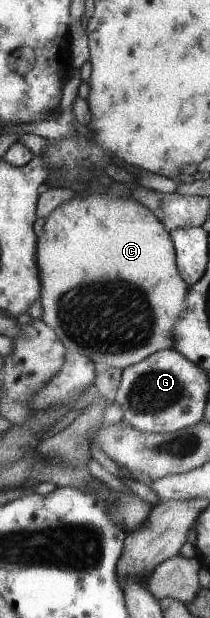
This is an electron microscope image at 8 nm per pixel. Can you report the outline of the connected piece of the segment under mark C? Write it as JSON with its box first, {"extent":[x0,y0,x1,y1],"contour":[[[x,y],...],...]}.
{"extent":[35,188,189,369],"contour":[[[98,188],[91,190],[86,197],[74,195],[68,201],[61,203],[56,209],[53,209],[45,217],[41,235],[35,243],[35,264],[39,269],[39,285],[41,286],[39,289],[39,301],[42,308],[40,319],[53,329],[55,335],[66,348],[66,351],[83,355],[91,359],[93,363],[104,363],[104,365],[109,367],[124,369],[146,358],[147,355],[155,351],[173,348],[172,325],[175,324],[175,321],[180,316],[183,316],[183,311],[186,307],[185,295],[189,286],[187,283],[184,283],[175,263],[175,250],[171,234],[147,207],[139,204],[132,197],[118,199],[115,195],[110,196],[102,193]]]}

